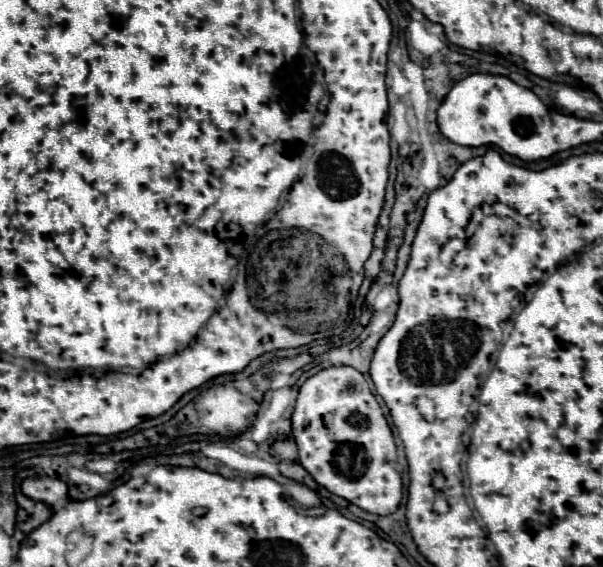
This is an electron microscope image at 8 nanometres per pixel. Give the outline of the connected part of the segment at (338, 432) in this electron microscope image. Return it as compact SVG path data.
M330 366L310 376L302 386L292 414L292 432L298 444L300 464L312 474L312 478L330 490L360 506L366 512L388 516L396 512L402 498L402 478L396 472L396 446L392 430L382 414L380 404L370 392L364 376L352 366Z

